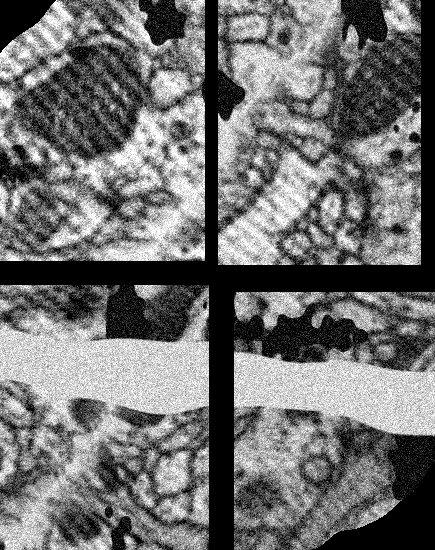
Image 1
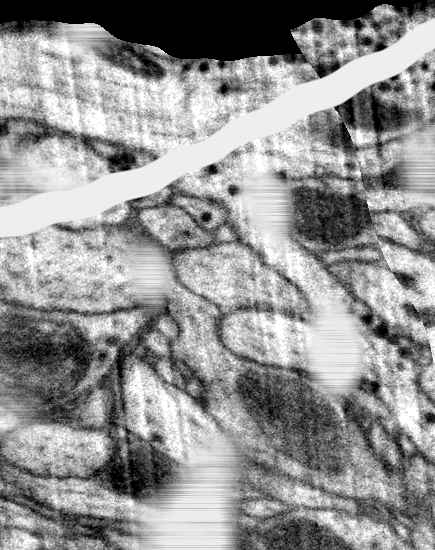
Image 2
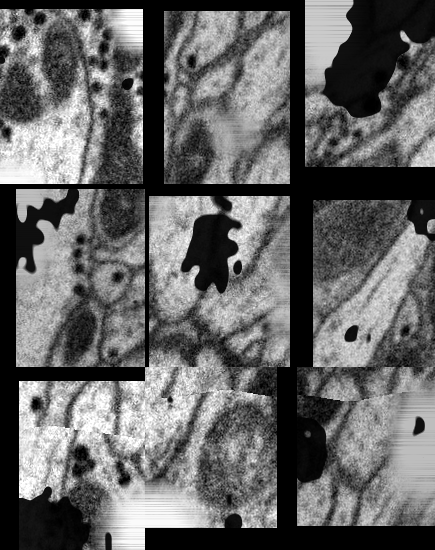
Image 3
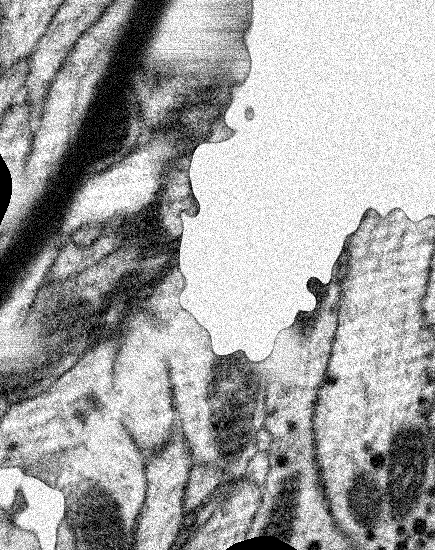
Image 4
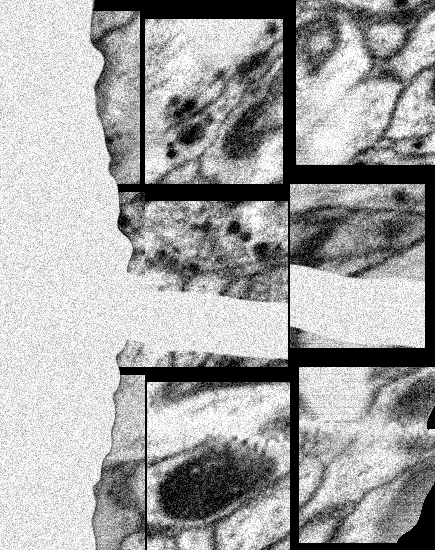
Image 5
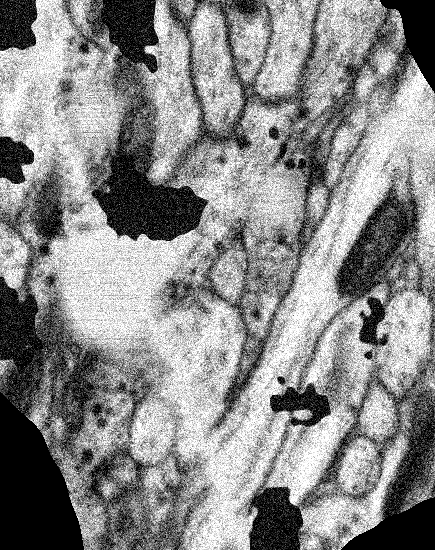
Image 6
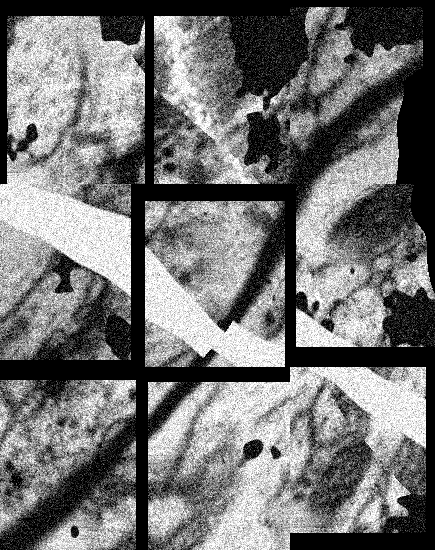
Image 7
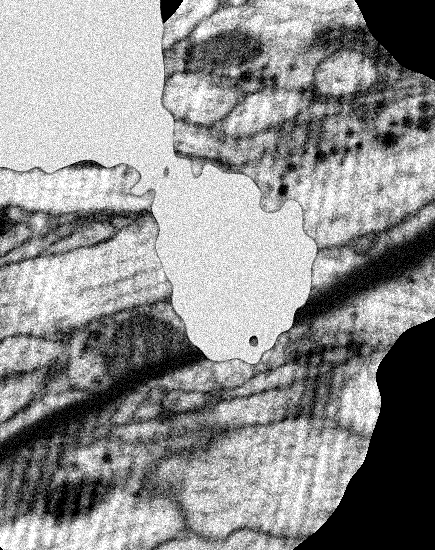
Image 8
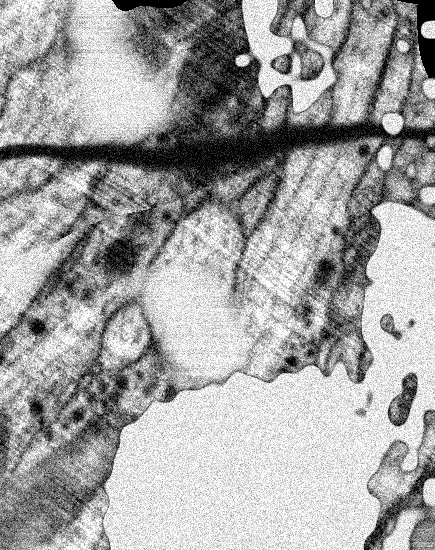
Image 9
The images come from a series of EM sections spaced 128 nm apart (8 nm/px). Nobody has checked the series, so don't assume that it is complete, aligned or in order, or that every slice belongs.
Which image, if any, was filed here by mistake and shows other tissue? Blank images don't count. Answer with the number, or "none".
1

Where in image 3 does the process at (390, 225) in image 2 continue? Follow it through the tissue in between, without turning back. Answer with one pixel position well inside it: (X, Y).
(210, 88)

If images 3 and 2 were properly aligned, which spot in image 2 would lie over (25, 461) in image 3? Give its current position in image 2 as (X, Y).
(4, 54)

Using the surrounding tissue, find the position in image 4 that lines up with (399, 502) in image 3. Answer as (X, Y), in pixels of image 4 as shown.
(70, 57)

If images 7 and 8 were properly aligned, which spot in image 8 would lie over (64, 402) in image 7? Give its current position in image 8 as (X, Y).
(358, 322)

